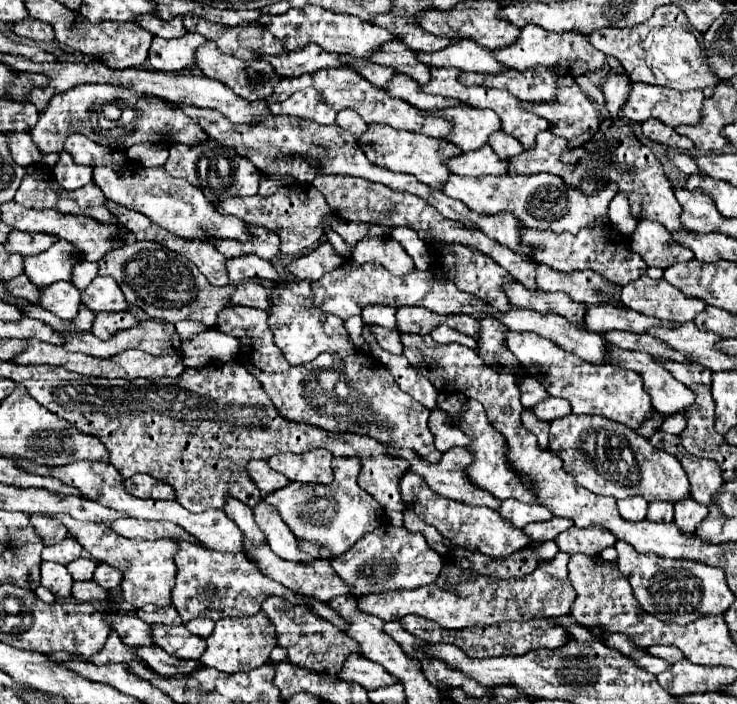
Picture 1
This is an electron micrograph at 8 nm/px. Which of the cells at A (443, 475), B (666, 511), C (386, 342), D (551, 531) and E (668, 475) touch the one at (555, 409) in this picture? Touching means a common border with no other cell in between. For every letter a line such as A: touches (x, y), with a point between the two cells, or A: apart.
A: apart
B: apart
C: apart
D: apart
E: touches (560, 417)

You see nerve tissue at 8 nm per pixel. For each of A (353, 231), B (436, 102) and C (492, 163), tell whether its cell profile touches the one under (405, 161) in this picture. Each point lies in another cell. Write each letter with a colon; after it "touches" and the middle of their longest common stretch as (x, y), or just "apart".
A: apart
B: apart
C: touches (448, 159)

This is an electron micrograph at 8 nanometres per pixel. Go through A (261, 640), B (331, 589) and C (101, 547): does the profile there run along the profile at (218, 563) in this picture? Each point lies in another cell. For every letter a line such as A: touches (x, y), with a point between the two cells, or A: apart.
A: touches (239, 613)
B: touches (284, 585)
C: touches (175, 572)

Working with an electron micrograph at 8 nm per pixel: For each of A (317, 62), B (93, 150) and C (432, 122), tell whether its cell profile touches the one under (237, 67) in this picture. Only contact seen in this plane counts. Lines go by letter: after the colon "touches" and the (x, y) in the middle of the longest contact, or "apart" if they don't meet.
A: touches (273, 68)
B: apart
C: touches (274, 89)

